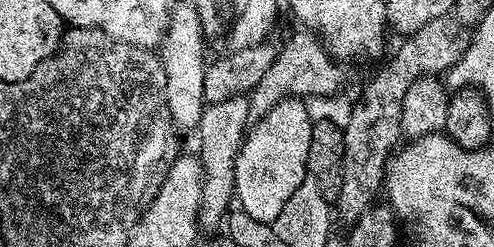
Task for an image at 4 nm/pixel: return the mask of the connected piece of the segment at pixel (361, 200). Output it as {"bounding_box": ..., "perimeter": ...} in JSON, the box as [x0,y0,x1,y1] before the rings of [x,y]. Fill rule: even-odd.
{"bounding_box":[334,16,470,224],"perimeter":[[[445,16],[430,20],[418,32],[407,35],[392,54],[392,59],[369,80],[352,106],[344,128],[344,155],[342,156],[342,192],[334,204],[335,213],[345,224],[360,219],[376,201],[384,185],[384,170],[388,159],[401,145],[402,100],[414,80],[440,76],[455,66],[470,41],[469,31],[464,31],[455,17]]]}

